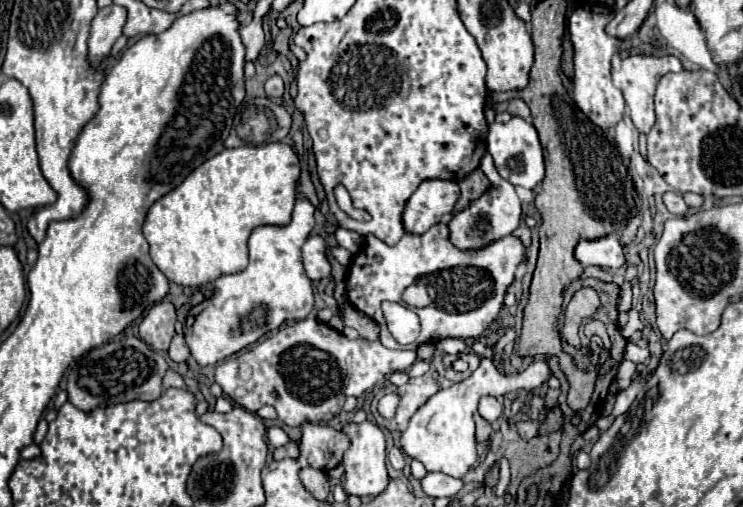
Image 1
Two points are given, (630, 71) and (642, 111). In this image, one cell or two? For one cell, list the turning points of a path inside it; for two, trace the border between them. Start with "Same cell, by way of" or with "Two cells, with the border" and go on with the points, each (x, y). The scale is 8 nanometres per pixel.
Same cell, by way of (636, 84)

